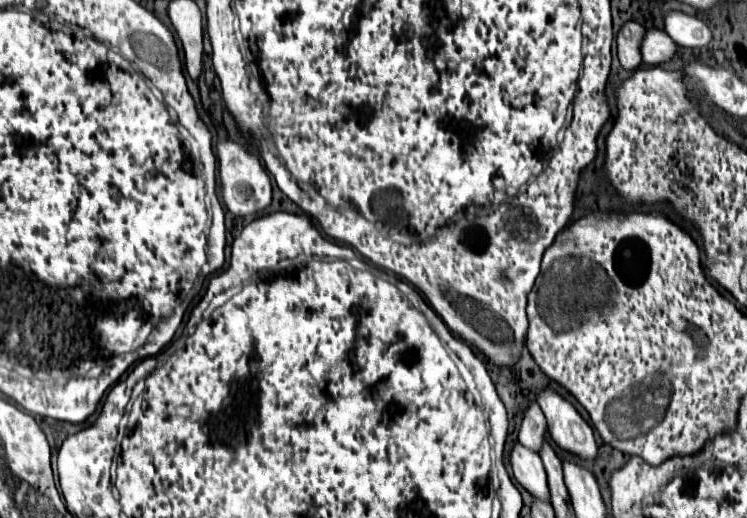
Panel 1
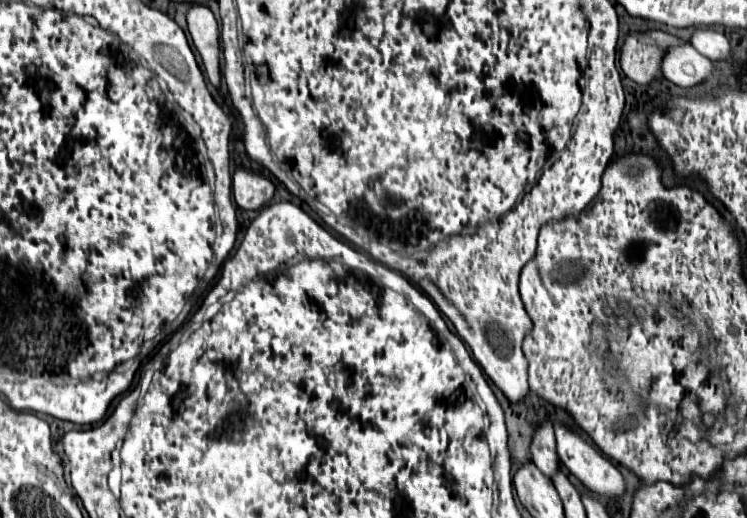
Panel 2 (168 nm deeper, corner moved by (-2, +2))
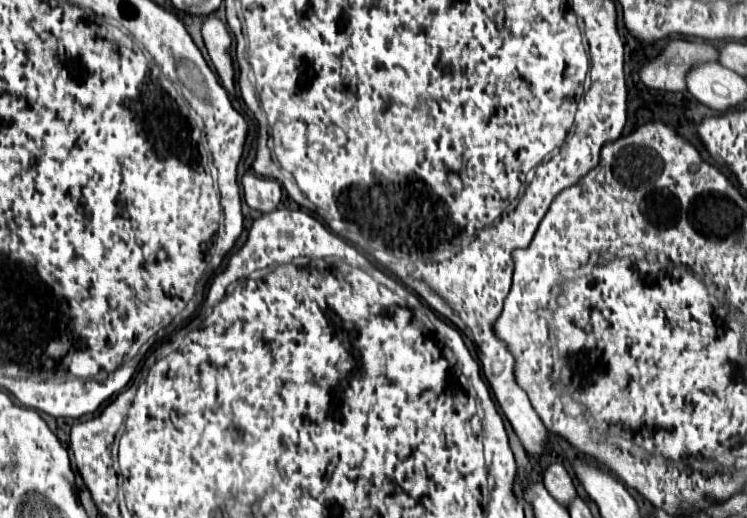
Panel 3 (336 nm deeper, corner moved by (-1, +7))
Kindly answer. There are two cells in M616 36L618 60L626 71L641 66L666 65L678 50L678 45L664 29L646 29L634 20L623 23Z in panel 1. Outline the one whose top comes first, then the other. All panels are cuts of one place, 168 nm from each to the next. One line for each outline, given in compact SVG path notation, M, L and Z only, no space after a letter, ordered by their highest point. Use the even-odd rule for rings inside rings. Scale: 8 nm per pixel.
M634 20L622 24L614 38L617 44L618 60L624 70L634 71L643 66L640 55L640 39L643 38L645 27Z
M645 29L640 39L640 55L643 66L666 65L674 58L678 45L669 38L664 29Z

